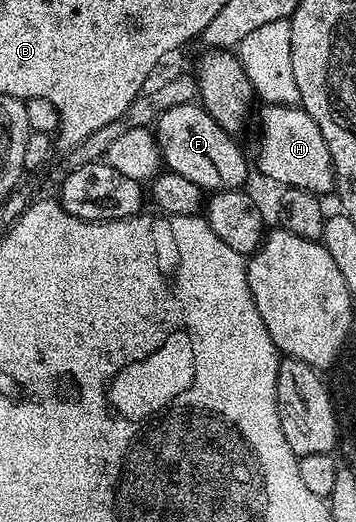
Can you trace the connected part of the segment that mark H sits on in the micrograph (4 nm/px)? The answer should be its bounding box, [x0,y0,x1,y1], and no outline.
[258,103,336,197]

